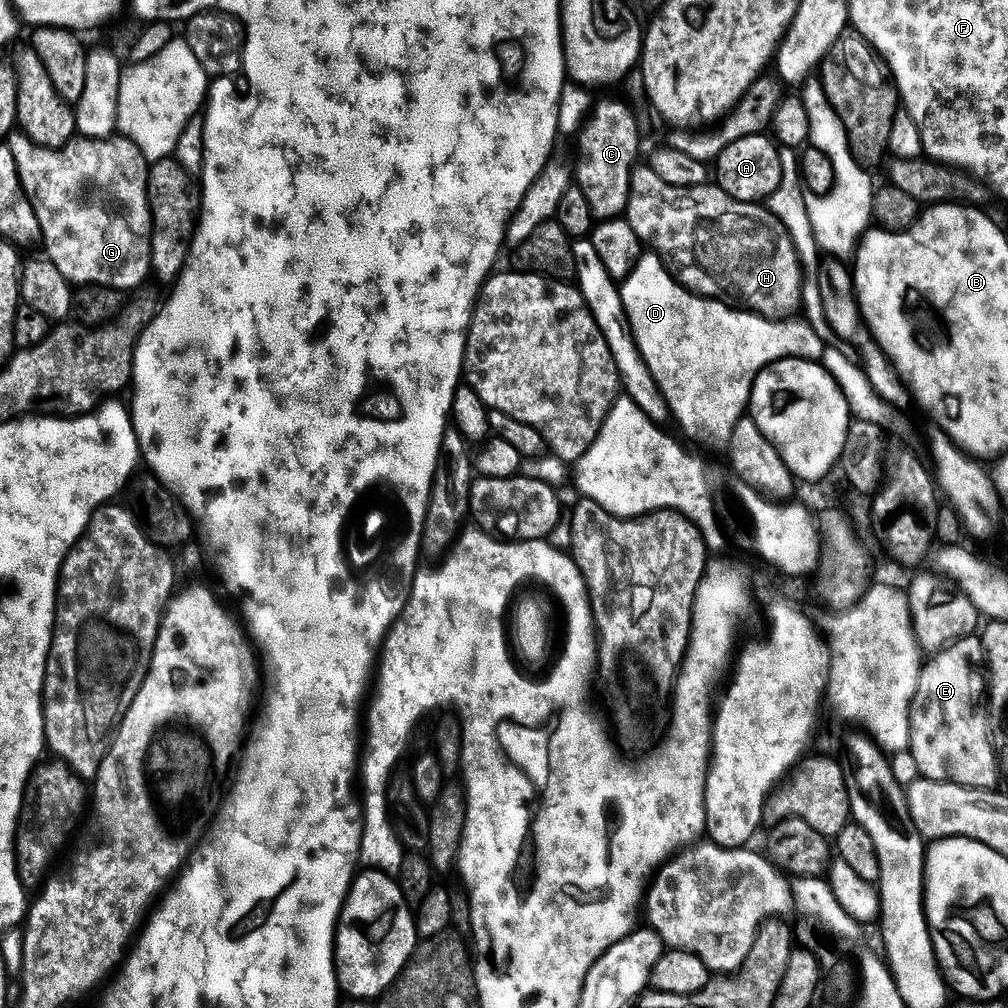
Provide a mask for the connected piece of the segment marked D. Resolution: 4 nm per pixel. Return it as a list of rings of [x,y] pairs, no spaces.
[[[641,255],[635,270],[619,285],[632,337],[668,404],[671,418],[680,423],[681,430],[690,439],[708,448],[724,448],[731,442],[740,419],[749,411],[752,387],[760,377],[760,371],[776,360],[799,357],[800,350],[806,346],[807,331],[796,318],[765,318],[751,310],[741,310],[731,303],[705,298],[681,281],[680,285],[668,273],[669,265],[659,255],[651,255]]]

